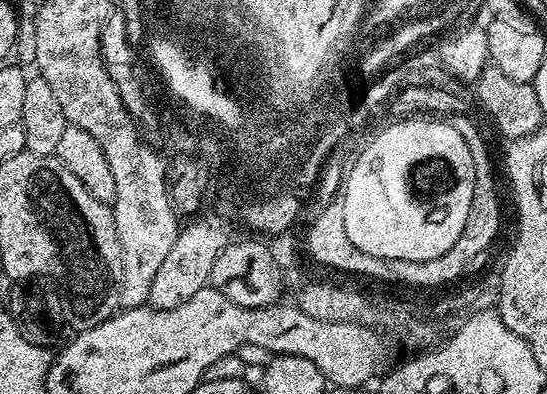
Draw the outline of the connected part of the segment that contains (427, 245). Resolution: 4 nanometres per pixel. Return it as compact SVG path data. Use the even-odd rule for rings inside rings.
M401 119L399 125L391 131L385 131L382 139L377 139L374 147L366 150L366 155L356 155L353 160L354 168L346 179L346 192L340 195L340 202L344 205L344 233L348 233L348 241L360 249L360 253L368 253L377 259L399 259L400 261L430 261L447 253L456 239L464 230L464 221L468 221L468 205L472 203L472 189L474 188L474 166L472 153L468 153L468 145L464 137L454 128L453 122L445 119Z

